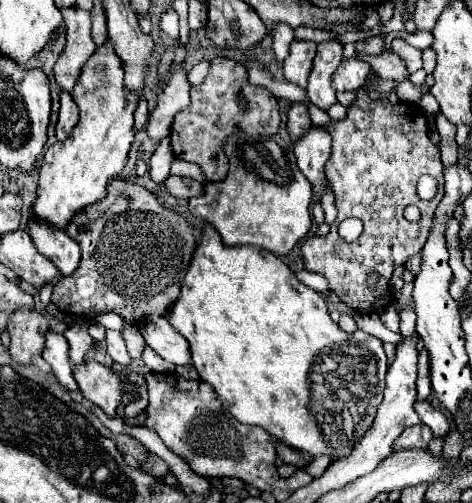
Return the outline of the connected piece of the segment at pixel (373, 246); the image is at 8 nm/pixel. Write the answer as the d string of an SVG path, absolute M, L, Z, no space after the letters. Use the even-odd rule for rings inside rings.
M368 84L356 90L356 100L348 106L344 120L334 120L326 126L322 126L332 136L332 154L330 164L326 164L326 178L330 182L330 188L336 198L338 218L330 226L328 236L312 236L302 244L304 254L304 268L310 272L318 272L326 276L330 292L334 292L340 302L344 302L350 310L356 312L378 312L380 308L386 308L392 304L390 294L390 276L398 264L406 264L406 260L412 254L418 254L422 250L422 244L426 242L426 236L430 232L430 220L434 216L434 208L438 206L438 200L442 196L434 196L428 202L422 202L416 194L416 184L422 174L430 174L438 180L438 192L444 192L444 180L442 180L442 160L440 160L440 148L430 140L428 136L428 122L424 114L414 114L408 110L406 104L390 104L388 98L372 100L368 94ZM408 204L414 204L420 208L422 218L418 222L408 222L402 212ZM346 218L360 218L364 222L364 232L354 242L344 242L336 228ZM376 272L380 278L376 286L368 286L368 276Z

